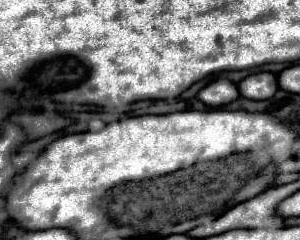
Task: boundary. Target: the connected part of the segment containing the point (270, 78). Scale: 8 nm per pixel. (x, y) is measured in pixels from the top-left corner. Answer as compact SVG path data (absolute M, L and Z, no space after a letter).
M254 73L248 75L246 79L240 81L238 91L242 97L246 99L254 99L254 101L262 101L262 99L272 99L274 93L278 91L278 79L274 73Z

